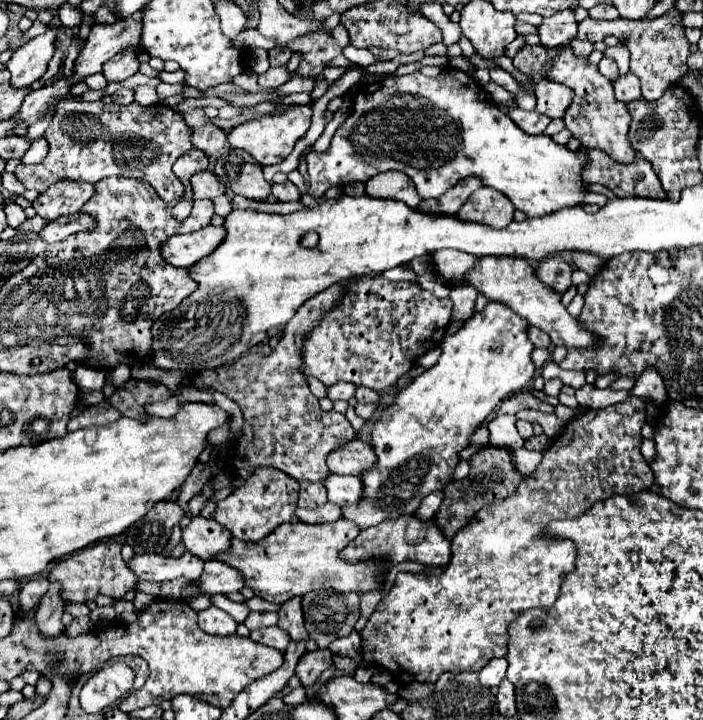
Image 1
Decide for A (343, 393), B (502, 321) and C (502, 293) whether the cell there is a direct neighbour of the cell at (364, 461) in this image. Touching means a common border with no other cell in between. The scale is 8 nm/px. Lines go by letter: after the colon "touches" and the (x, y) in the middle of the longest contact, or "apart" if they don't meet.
A: apart
B: touches (375, 462)
C: apart

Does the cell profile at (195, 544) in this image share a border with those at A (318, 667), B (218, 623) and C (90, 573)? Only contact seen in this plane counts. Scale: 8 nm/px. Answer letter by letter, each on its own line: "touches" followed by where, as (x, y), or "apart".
A: apart
B: apart
C: apart

